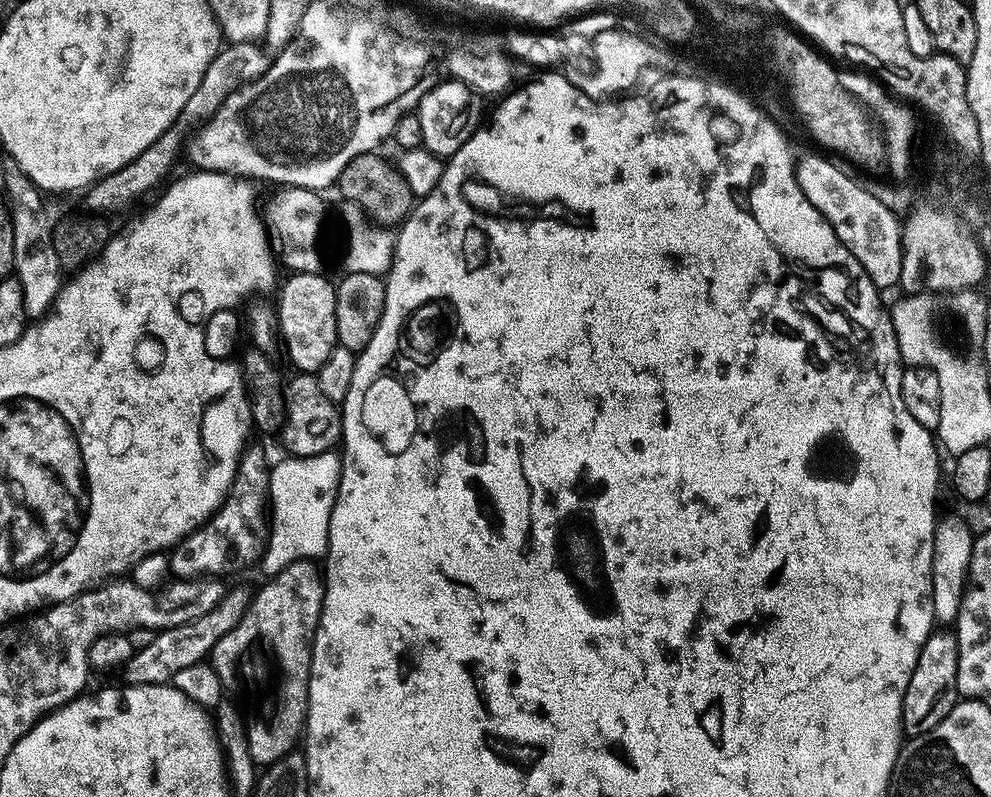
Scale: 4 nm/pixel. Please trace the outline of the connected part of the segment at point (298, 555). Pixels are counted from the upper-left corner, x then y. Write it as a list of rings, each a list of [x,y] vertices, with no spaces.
[[[335,451],[283,459],[277,464],[275,461],[268,474],[270,531],[264,555],[258,561],[259,567],[264,567],[263,575],[268,578],[277,576],[296,560],[315,561],[327,553],[330,514],[340,481],[341,457]]]

